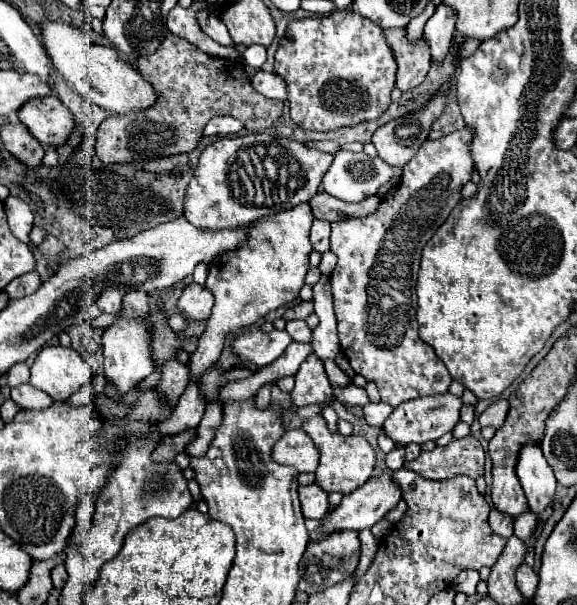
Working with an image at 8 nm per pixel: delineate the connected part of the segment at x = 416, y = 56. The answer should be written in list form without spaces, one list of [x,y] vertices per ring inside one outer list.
[[[386,29],[386,41],[390,41],[390,49],[394,49],[394,59],[398,61],[396,87],[400,91],[410,91],[418,87],[428,69],[430,69],[430,49],[426,49],[426,39],[410,43],[406,39],[406,29]]]

